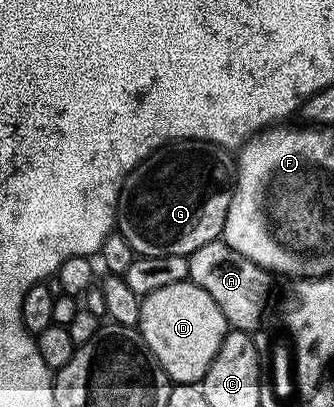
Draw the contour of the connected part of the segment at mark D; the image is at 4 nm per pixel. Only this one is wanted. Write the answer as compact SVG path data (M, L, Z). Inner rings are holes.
M188 280L179 284L167 284L167 288L159 288L155 292L141 298L141 321L139 323L141 336L149 345L149 350L157 358L165 374L173 384L197 384L205 377L207 368L215 360L219 348L227 333L227 323L219 304L203 292L195 283Z

